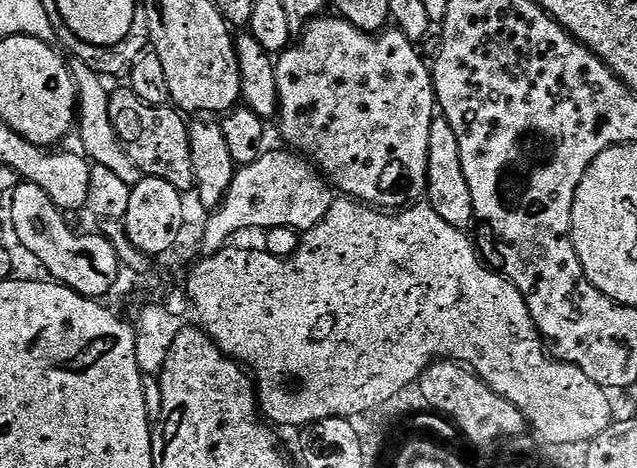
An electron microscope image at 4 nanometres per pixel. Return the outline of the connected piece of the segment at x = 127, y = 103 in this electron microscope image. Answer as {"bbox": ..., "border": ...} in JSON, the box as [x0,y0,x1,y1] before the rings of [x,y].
{"bbox":[109,87,196,193],"border":[[[124,87],[114,88],[109,101],[109,117],[115,124],[118,142],[144,176],[169,181],[180,193],[196,190],[188,120],[183,120],[186,118],[174,106],[145,103]]]}

